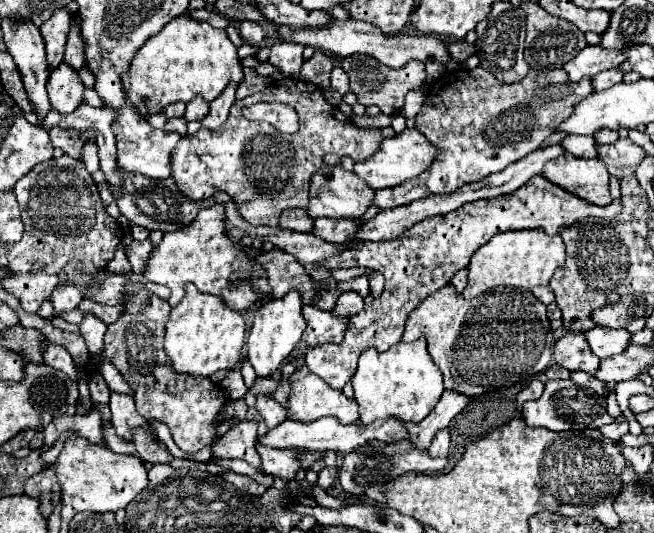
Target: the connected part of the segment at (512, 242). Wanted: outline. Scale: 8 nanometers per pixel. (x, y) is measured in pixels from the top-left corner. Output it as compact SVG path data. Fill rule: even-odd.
M518 230L518 232L500 232L490 242L482 244L470 260L468 284L462 292L464 298L474 298L480 292L486 292L496 286L514 286L514 288L534 288L548 284L554 270L564 266L566 250L560 236L548 236L542 230Z

